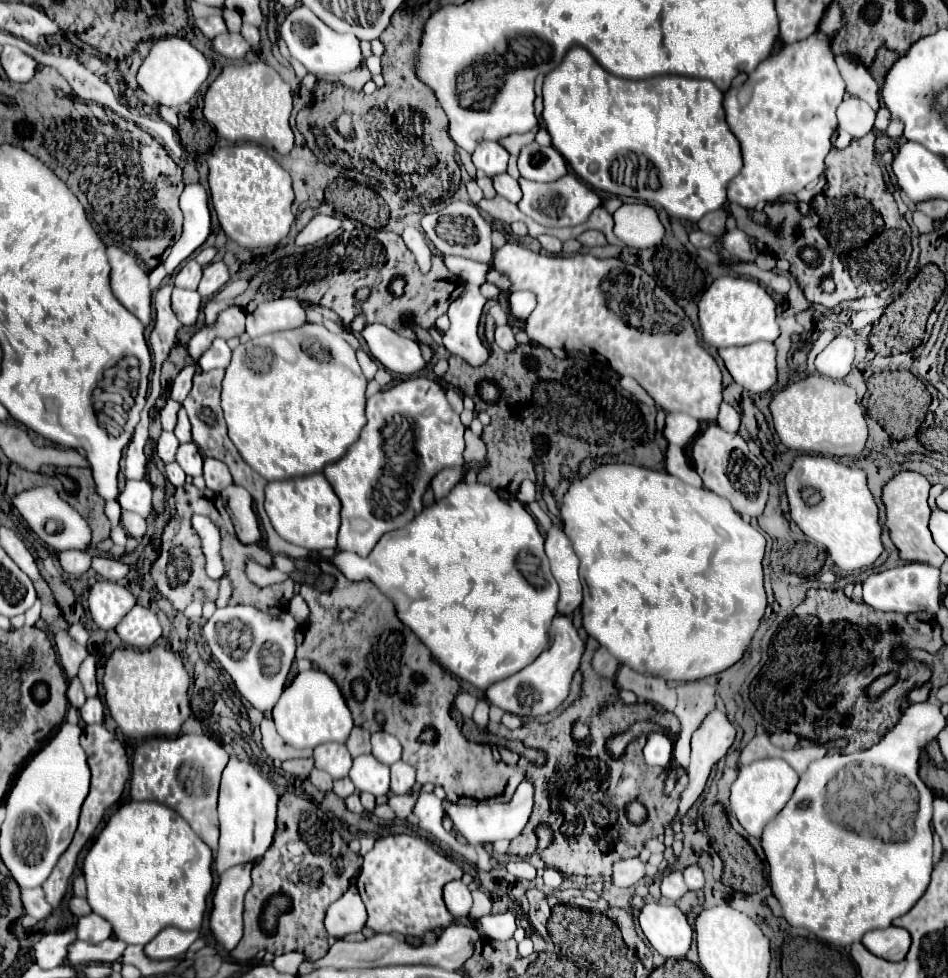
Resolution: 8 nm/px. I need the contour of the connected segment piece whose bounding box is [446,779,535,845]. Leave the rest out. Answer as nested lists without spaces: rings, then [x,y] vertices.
[[[523,779],[509,803],[497,803],[495,800],[475,801],[472,804],[450,804],[446,810],[447,815],[453,819],[455,829],[467,839],[469,845],[483,845],[495,843],[497,839],[513,839],[517,837],[529,821],[533,809],[533,783]]]

